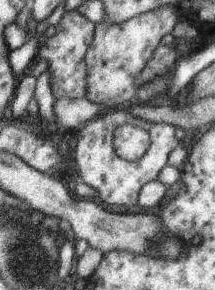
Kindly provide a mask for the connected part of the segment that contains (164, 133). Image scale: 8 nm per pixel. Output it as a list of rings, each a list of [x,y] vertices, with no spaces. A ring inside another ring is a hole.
[[[118,108],[117,110],[108,110],[95,118],[92,118],[89,123],[86,123],[77,133],[77,145],[76,145],[76,165],[78,167],[81,182],[86,183],[98,195],[98,199],[102,200],[102,203],[115,204],[118,203],[136,203],[136,195],[138,195],[138,189],[149,181],[156,180],[158,171],[166,165],[166,157],[168,153],[174,149],[174,135],[172,135],[172,125],[164,125],[164,123],[154,123],[150,121],[144,121],[140,117],[134,117],[128,113],[128,108]],[[118,125],[136,125],[150,137],[150,143],[146,153],[136,159],[136,161],[126,161],[121,157],[118,157],[113,150],[112,135],[114,129]]]

